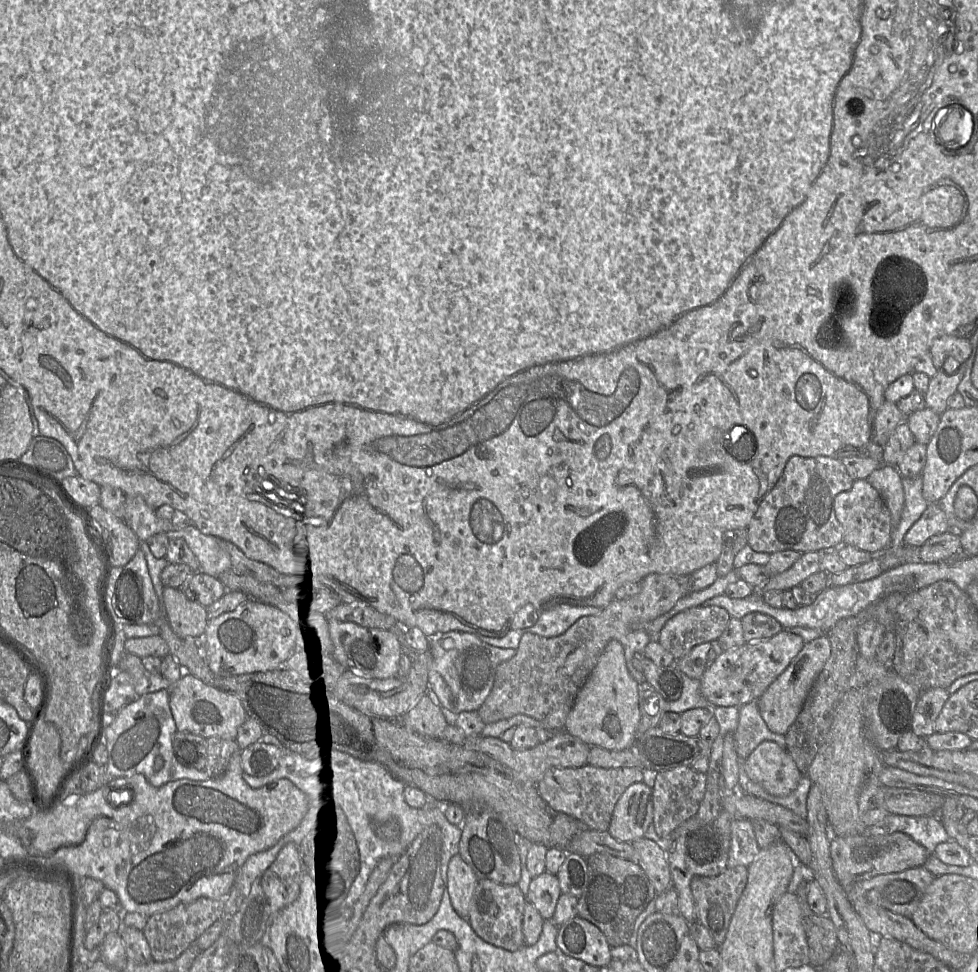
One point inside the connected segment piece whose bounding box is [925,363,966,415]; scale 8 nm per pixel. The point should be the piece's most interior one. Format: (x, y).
(943, 385)

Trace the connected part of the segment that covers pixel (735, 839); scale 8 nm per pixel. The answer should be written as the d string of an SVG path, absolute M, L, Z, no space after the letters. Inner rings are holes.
M732 820L727 867L738 865L748 867L760 849L752 821Z

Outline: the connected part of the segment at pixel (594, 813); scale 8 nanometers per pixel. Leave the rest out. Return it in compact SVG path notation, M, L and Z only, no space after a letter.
M590 764L580 767L552 768L536 784L540 796L550 809L564 812L583 821L591 829L608 831L615 806L632 784L643 781L643 768L600 768Z

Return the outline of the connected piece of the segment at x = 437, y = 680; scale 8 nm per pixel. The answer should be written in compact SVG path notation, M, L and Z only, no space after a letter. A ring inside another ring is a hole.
M450 631L431 638L429 650L432 661L428 694L432 700L438 698L442 709L455 715L478 711L491 692L497 667L516 654L516 649L489 645L475 634L463 631Z

